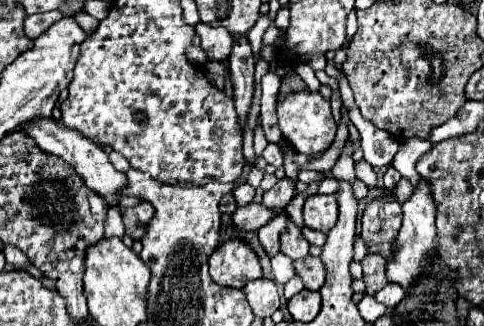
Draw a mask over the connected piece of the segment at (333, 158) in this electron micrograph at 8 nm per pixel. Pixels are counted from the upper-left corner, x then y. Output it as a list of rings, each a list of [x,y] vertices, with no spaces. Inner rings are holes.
[[[343,105],[342,106],[342,119],[337,127],[337,132],[333,143],[312,162],[308,162],[302,166],[299,166],[299,170],[315,170],[318,172],[329,172],[337,161],[341,154],[341,151],[348,138],[349,131],[347,122],[349,121],[349,110]]]

